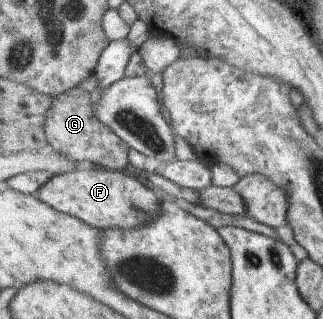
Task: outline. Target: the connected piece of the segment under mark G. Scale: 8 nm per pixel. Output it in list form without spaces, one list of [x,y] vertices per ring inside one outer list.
[[[76,86],[55,96],[53,105],[44,119],[44,133],[46,133],[47,148],[59,152],[69,161],[90,161],[95,167],[106,170],[126,170],[129,145],[96,114],[95,95]]]

